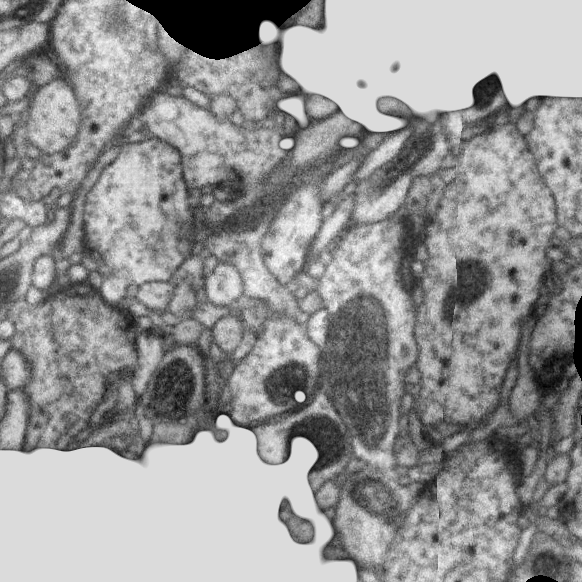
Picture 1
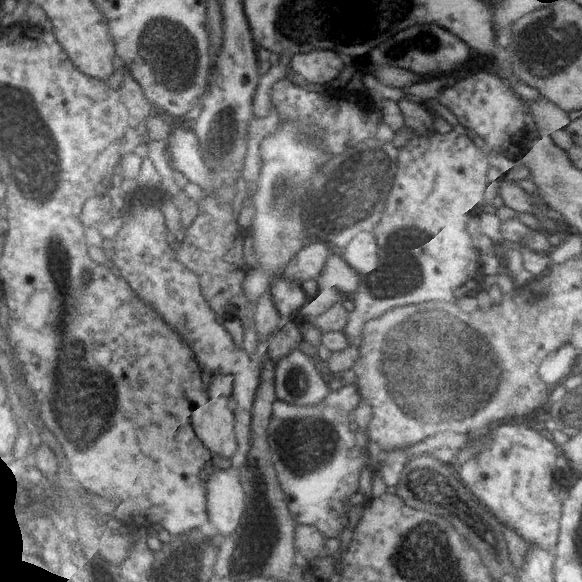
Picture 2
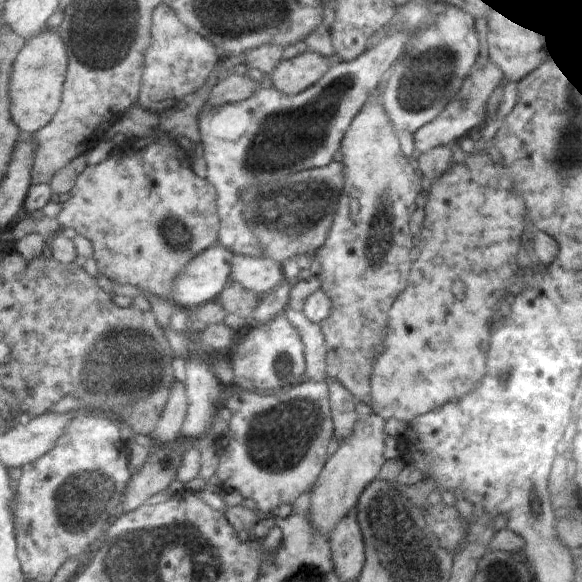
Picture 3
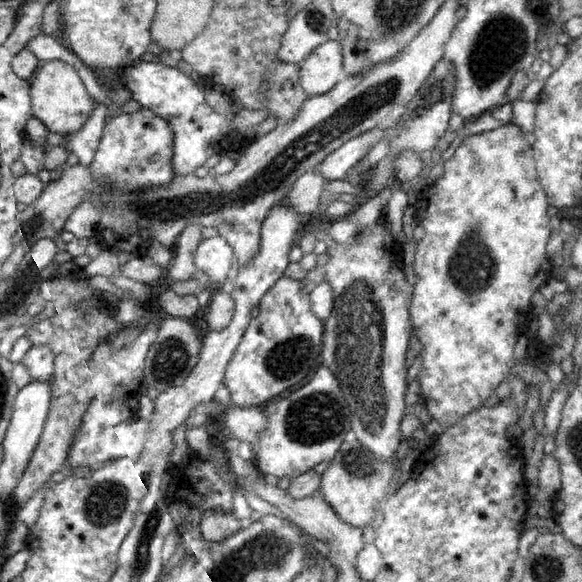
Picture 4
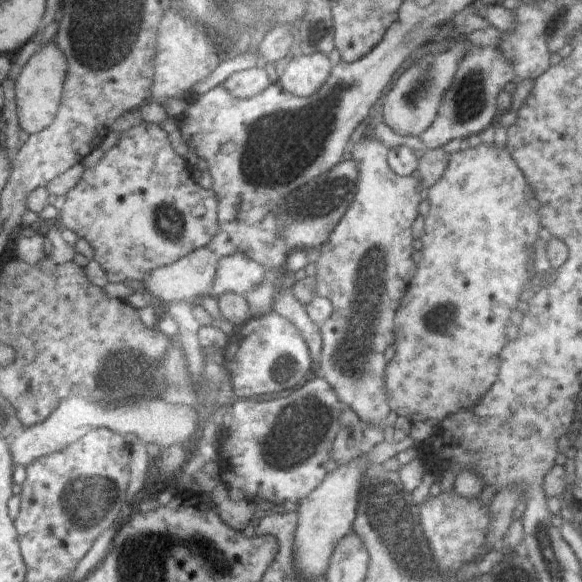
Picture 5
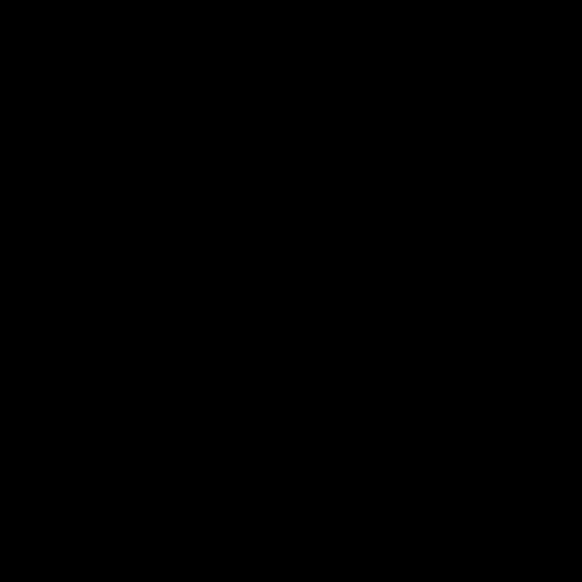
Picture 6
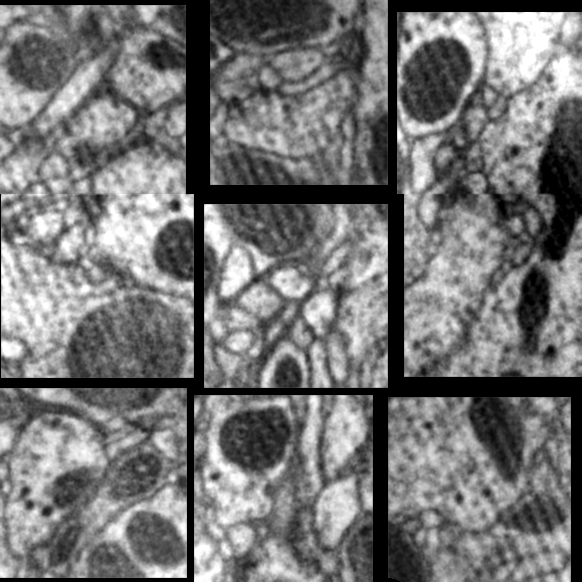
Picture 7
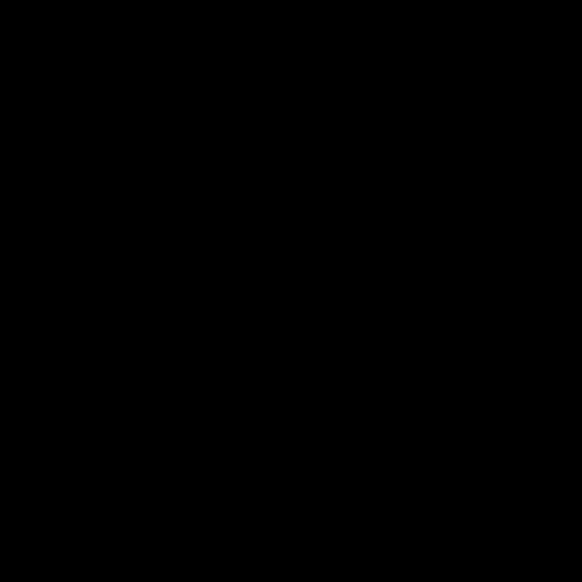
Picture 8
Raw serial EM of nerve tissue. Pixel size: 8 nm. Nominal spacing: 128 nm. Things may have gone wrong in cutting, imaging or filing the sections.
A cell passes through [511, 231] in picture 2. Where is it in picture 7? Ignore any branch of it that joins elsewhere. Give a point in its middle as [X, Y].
[46, 228]

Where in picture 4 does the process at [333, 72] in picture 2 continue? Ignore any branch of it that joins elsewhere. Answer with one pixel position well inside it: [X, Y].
[319, 73]

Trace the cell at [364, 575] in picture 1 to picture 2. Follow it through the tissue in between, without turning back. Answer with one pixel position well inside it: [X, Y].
[224, 498]

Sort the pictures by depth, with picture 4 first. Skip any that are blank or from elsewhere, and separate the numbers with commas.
4, 1, 5, 3, 7, 2

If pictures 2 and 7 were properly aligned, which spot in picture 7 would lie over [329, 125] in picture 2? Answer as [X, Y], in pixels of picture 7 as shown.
[277, 124]

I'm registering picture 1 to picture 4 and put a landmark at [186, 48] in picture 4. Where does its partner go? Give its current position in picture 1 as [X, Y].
[192, 75]

